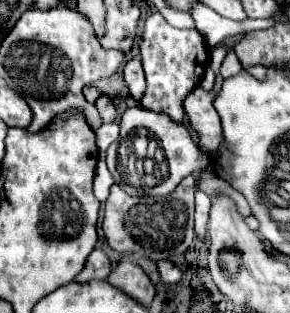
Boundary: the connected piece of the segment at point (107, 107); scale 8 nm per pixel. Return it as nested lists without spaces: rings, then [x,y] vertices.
[[[99,96],[97,102],[95,102],[95,106],[97,106],[97,110],[99,110],[103,122],[113,122],[113,120],[115,120],[115,106],[113,106],[111,98]]]

